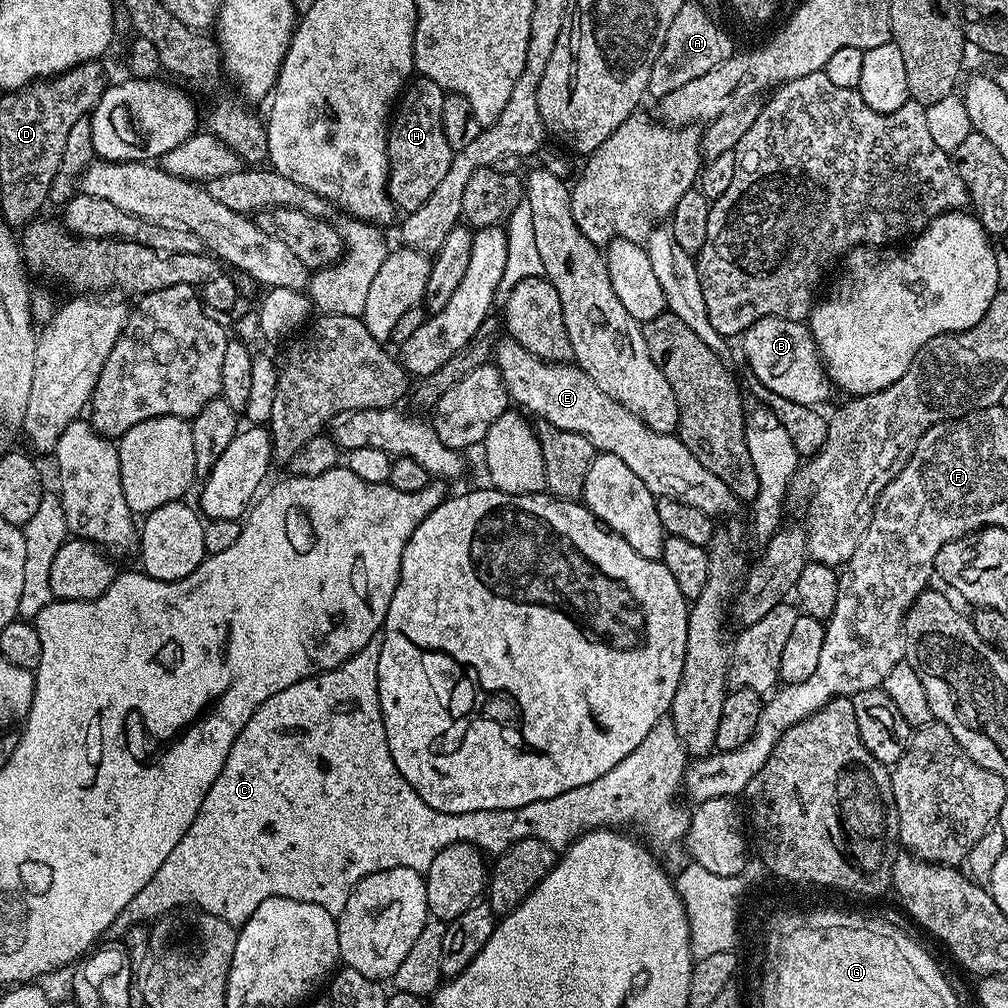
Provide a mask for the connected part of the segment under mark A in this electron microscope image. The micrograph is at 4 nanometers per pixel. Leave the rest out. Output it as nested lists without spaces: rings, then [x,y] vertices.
[[[685,2],[682,10],[674,14],[674,22],[670,22],[670,30],[666,30],[666,42],[662,42],[658,58],[654,58],[647,95],[659,98],[670,94],[686,86],[686,82],[702,78],[706,70],[714,70],[714,66],[718,66],[723,60],[729,60],[733,54],[731,38],[712,21],[711,14],[700,4]]]

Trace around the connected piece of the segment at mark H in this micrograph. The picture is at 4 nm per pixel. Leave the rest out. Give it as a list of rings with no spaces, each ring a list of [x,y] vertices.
[[[417,75],[403,89],[387,125],[388,196],[399,211],[401,208],[401,213],[418,210],[418,206],[422,206],[430,194],[434,194],[446,170],[450,170],[454,150],[450,142],[446,142],[446,134],[442,130],[442,102],[445,95],[438,82],[430,82],[430,78]]]

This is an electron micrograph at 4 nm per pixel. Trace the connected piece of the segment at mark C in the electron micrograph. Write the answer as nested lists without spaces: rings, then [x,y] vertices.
[[[379,639],[371,640],[362,651],[351,656],[345,664],[339,664],[336,668],[320,672],[317,676],[311,676],[302,682],[294,682],[294,686],[286,686],[286,690],[278,690],[278,694],[266,698],[266,702],[262,702],[258,706],[258,710],[254,710],[254,714],[242,726],[238,738],[234,738],[234,746],[228,748],[226,762],[220,766],[220,773],[214,778],[190,830],[186,830],[186,834],[182,834],[182,842],[178,842],[178,846],[174,846],[174,850],[170,850],[170,858],[166,858],[166,862],[162,862],[162,866],[158,866],[158,874],[154,874],[154,878],[150,878],[150,882],[146,882],[146,886],[142,886],[142,890],[138,890],[138,894],[130,902],[130,906],[126,906],[126,910],[122,910],[122,914],[118,914],[118,918],[112,923],[110,929],[111,935],[116,935],[116,938],[123,937],[125,930],[131,928],[132,925],[155,921],[168,912],[173,912],[175,908],[185,906],[198,907],[204,912],[209,912],[226,922],[239,926],[247,922],[250,914],[254,914],[254,910],[258,910],[258,906],[262,906],[262,902],[266,902],[266,898],[274,898],[275,896],[294,898],[298,902],[314,902],[318,906],[322,906],[322,910],[339,914],[346,906],[346,898],[350,898],[354,886],[358,886],[358,882],[362,882],[362,878],[366,878],[378,870],[390,870],[391,868],[412,868],[415,872],[427,873],[430,862],[434,862],[434,858],[438,858],[438,854],[451,844],[475,844],[485,854],[499,854],[505,852],[510,846],[514,846],[514,842],[518,842],[522,838],[538,838],[552,848],[563,850],[575,842],[579,836],[585,836],[587,832],[594,832],[597,828],[620,830],[628,826],[624,824],[636,824],[637,830],[635,829],[635,831],[639,833],[648,851],[660,861],[669,876],[675,878],[682,874],[682,870],[688,866],[690,857],[686,841],[688,827],[692,821],[692,812],[690,808],[687,808],[689,805],[683,799],[676,800],[676,795],[678,797],[681,795],[684,769],[690,763],[690,757],[684,751],[684,743],[678,738],[671,719],[659,720],[654,726],[654,730],[650,730],[650,734],[646,734],[646,738],[642,738],[642,742],[638,742],[636,749],[630,754],[626,754],[626,758],[622,758],[622,762],[618,762],[618,766],[606,770],[606,774],[602,774],[602,778],[594,778],[594,782],[586,782],[586,786],[574,786],[574,790],[566,790],[566,794],[554,794],[554,798],[530,802],[530,806],[518,806],[514,810],[474,810],[470,814],[446,814],[426,806],[426,802],[422,802],[422,798],[410,786],[410,782],[406,782],[406,778],[402,778],[402,774],[398,774],[398,766],[394,766],[394,758],[390,754],[390,746],[386,742],[386,730],[378,702],[379,653]]]

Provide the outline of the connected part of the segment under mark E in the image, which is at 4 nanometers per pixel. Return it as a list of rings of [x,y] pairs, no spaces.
[[[501,338],[496,341],[494,363],[504,379],[504,385],[513,405],[521,404],[516,406],[533,417],[540,416],[536,418],[543,423],[552,424],[562,430],[570,430],[574,434],[582,434],[597,452],[615,454],[617,458],[622,458],[622,462],[626,462],[626,466],[630,466],[630,470],[634,470],[634,474],[638,474],[638,478],[646,482],[646,486],[656,497],[669,496],[678,502],[686,502],[686,506],[694,506],[713,518],[728,516],[738,507],[737,498],[730,490],[730,486],[726,486],[726,482],[722,482],[718,474],[706,470],[706,466],[702,466],[702,462],[698,462],[698,458],[694,458],[690,450],[686,450],[679,435],[650,430],[650,426],[646,426],[637,416],[630,414],[626,406],[602,394],[602,390],[598,390],[598,386],[594,386],[594,382],[590,382],[588,375],[581,368],[577,368],[575,363],[543,360],[530,354],[528,348],[524,348],[517,340],[511,338]]]

